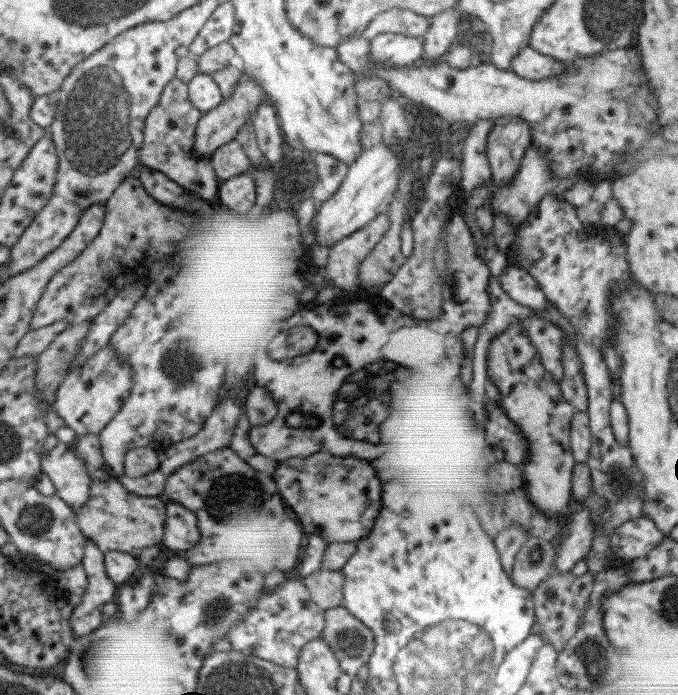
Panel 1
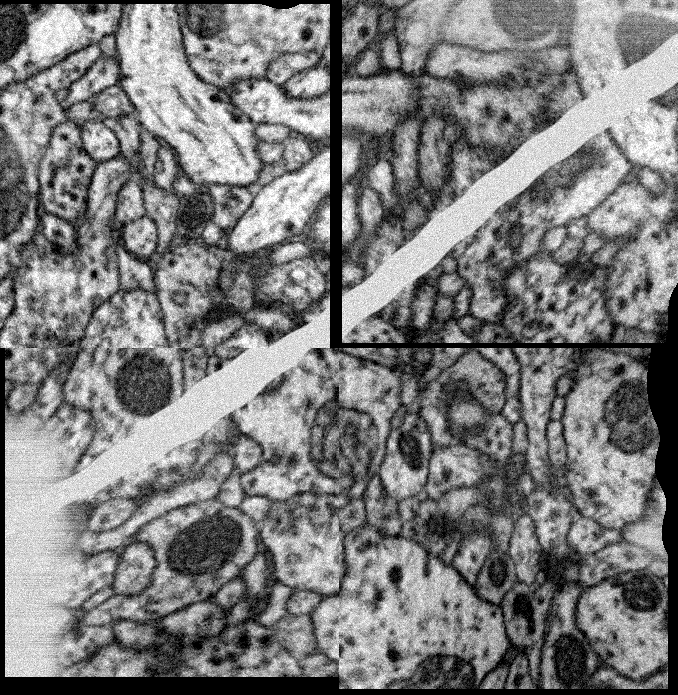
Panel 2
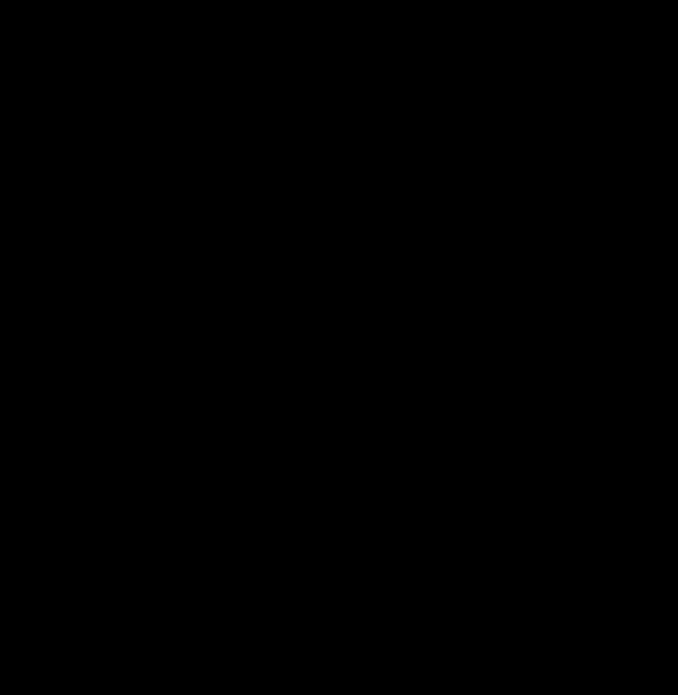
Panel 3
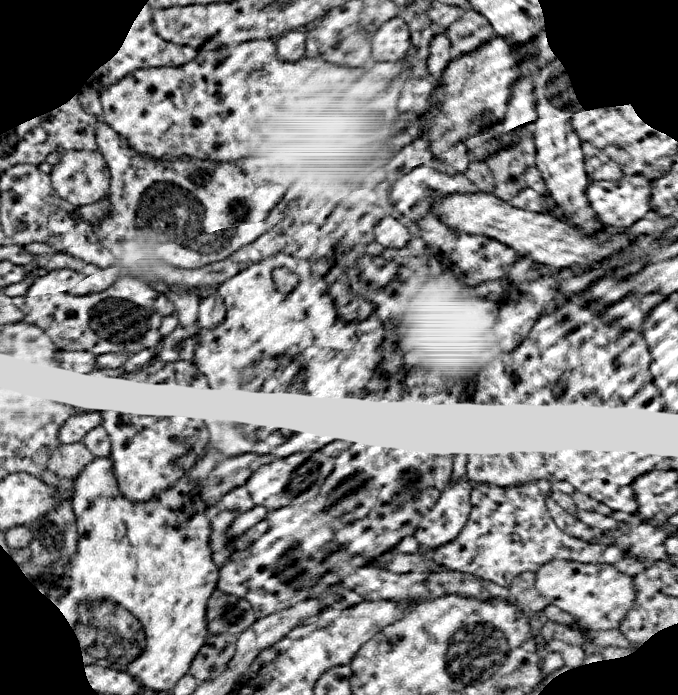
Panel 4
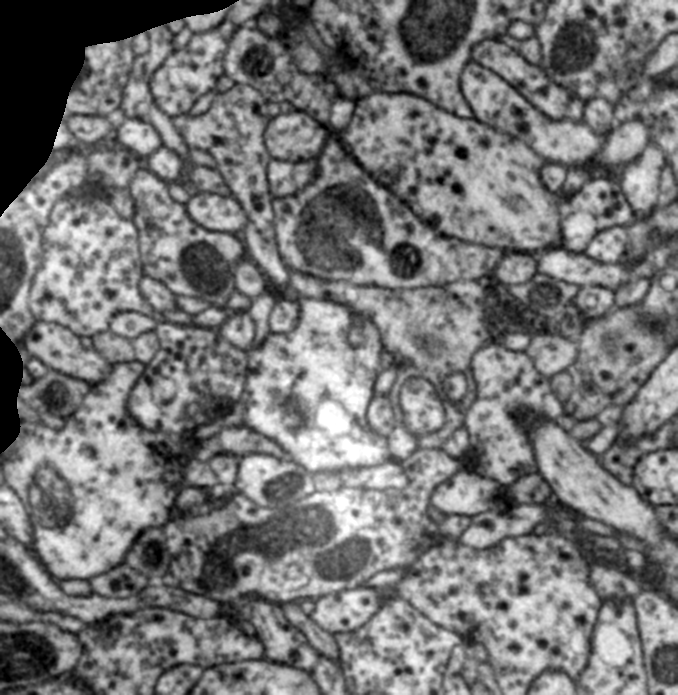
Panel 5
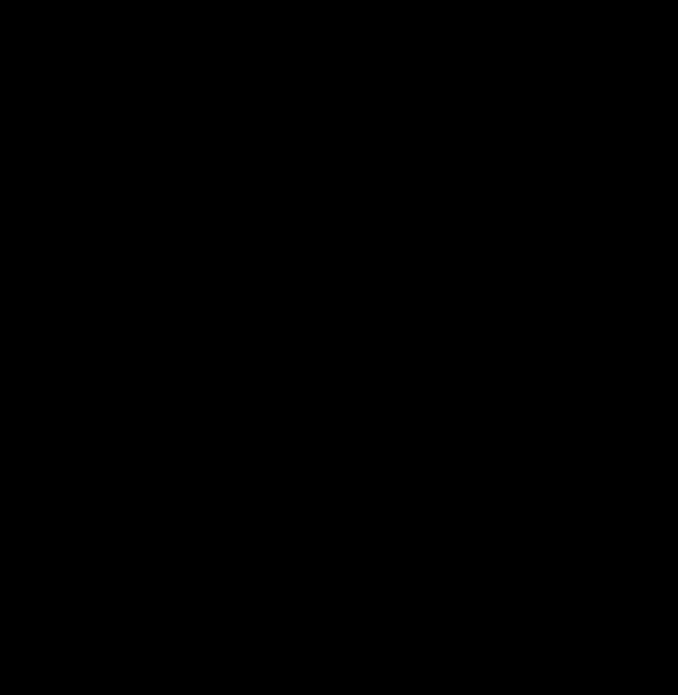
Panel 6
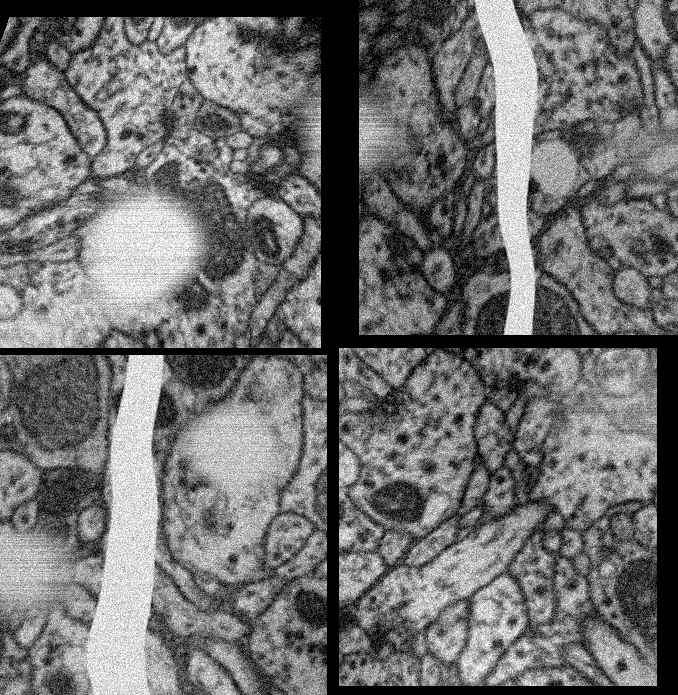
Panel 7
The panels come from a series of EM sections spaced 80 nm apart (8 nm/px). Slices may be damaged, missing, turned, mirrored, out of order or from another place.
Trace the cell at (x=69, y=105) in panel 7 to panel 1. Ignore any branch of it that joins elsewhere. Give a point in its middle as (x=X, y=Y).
(x=633, y=539)

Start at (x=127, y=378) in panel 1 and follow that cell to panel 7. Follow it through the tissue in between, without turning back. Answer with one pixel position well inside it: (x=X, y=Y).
(x=630, y=287)

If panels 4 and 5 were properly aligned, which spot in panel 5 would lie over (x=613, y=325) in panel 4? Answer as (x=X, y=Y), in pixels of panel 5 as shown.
(x=576, y=577)

